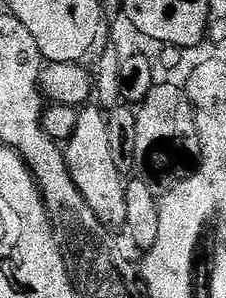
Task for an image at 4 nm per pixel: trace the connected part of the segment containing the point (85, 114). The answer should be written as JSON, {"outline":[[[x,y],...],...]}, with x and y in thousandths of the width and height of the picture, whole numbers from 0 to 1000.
{"outline":[[[398,349],[341,372],[332,440],[283,480],[283,513],[301,577],[354,638],[372,671],[389,678],[389,698],[456,752],[487,745],[553,748],[566,718],[553,685],[562,614],[531,577],[513,570],[509,547],[491,527],[478,473],[473,386],[429,352]]]}

